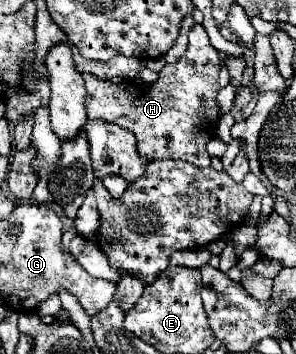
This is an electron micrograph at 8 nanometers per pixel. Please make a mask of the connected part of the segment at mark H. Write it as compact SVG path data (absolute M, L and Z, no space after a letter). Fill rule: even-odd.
M203 25L189 31L189 49L173 63L165 65L157 83L129 87L125 83L101 81L91 73L83 73L87 89L89 119L105 119L129 129L137 137L137 153L145 159L183 159L197 167L209 167L211 157L205 143L215 137L219 109L215 95L219 87L221 59L209 43Z

